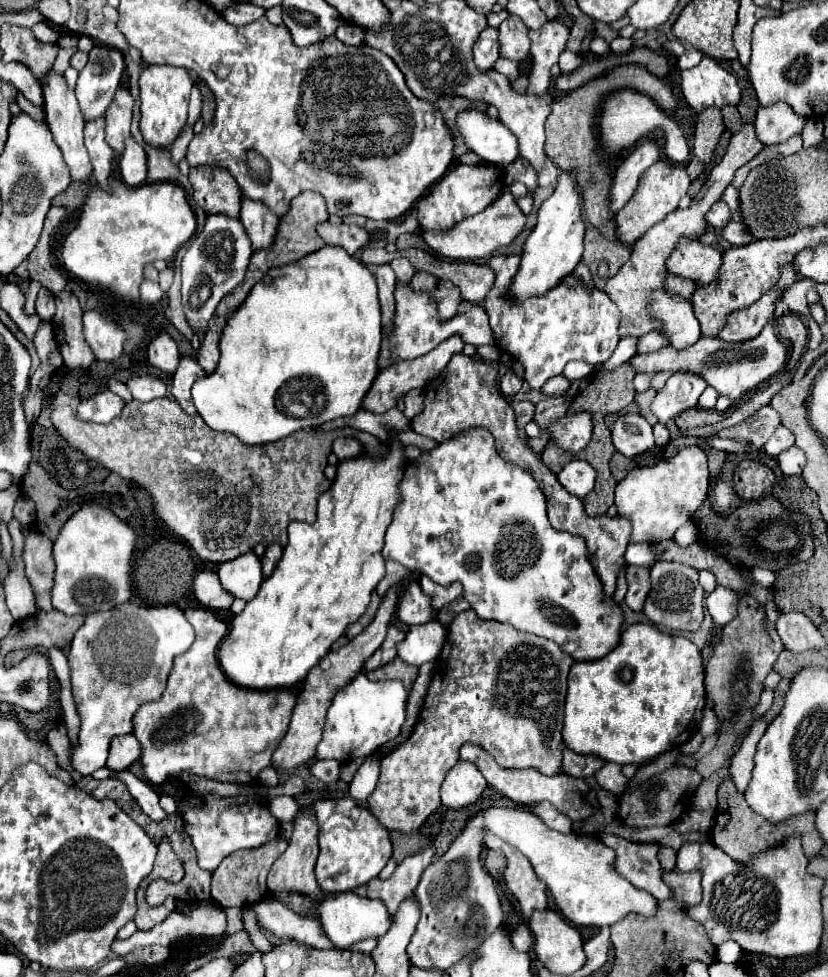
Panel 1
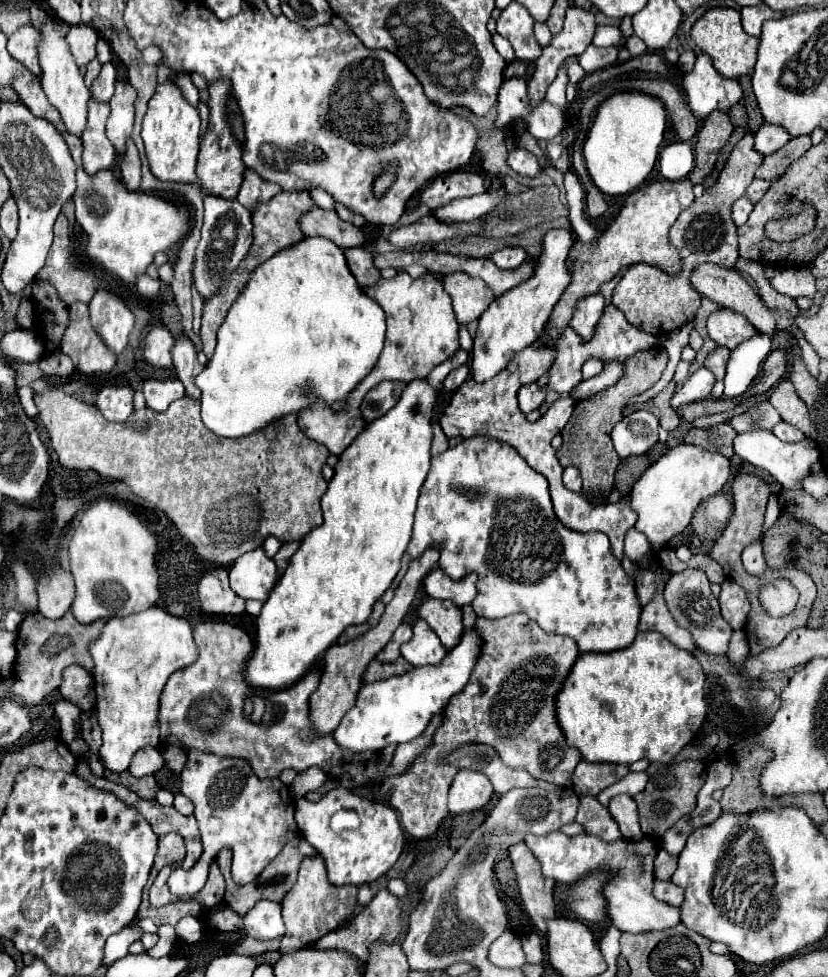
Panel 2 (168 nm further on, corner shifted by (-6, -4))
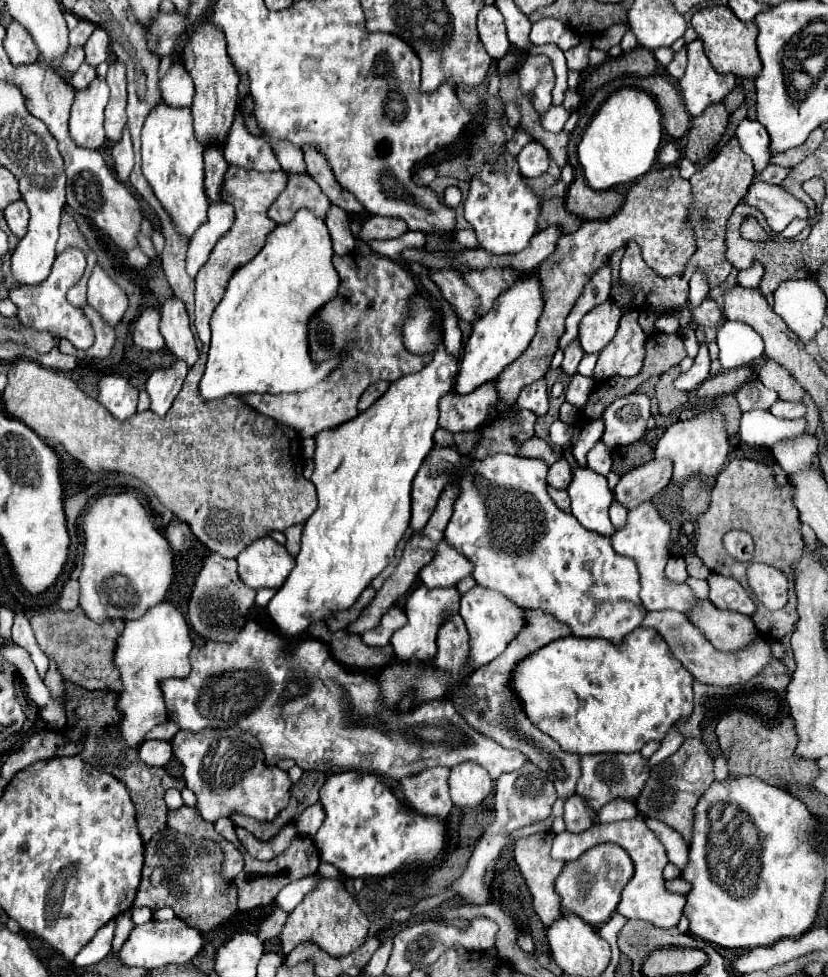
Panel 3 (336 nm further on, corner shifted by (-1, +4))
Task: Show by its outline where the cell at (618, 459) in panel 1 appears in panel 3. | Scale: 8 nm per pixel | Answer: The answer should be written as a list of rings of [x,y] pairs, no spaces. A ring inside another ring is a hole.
[[[643,439],[631,443],[631,445],[619,445],[611,451],[613,457],[613,471],[617,475],[623,475],[647,461],[653,459],[653,447],[647,445]]]

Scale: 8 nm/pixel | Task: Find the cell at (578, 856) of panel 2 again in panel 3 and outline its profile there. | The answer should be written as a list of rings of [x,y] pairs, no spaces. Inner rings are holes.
[[[635,817],[635,819],[629,819],[629,821],[619,821],[619,823],[595,823],[593,827],[589,827],[583,833],[563,831],[553,841],[551,857],[563,859],[563,861],[575,861],[587,849],[591,849],[595,845],[601,845],[601,843],[615,843],[615,845],[623,847],[629,853],[629,857],[635,865],[635,875],[627,883],[627,887],[623,889],[621,903],[619,903],[617,911],[627,919],[643,919],[643,921],[655,923],[661,929],[675,927],[679,923],[679,917],[683,913],[683,907],[685,907],[687,899],[685,899],[685,895],[671,893],[671,891],[665,889],[663,867],[669,863],[667,851],[665,851],[663,843],[653,835],[653,831],[645,825],[645,821],[641,817]]]

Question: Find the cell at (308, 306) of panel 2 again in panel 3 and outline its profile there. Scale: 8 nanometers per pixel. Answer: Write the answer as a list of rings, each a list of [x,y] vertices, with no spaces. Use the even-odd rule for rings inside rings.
[[[299,209],[291,223],[277,225],[275,231],[267,235],[267,243],[253,263],[243,265],[235,271],[225,291],[225,297],[217,305],[209,325],[211,325],[211,347],[207,369],[201,379],[201,395],[205,399],[219,399],[225,395],[243,393],[291,393],[319,383],[339,359],[329,359],[315,365],[307,355],[307,319],[315,313],[335,291],[339,289],[339,277],[335,275],[331,249],[331,235],[321,217],[313,215],[309,209]]]

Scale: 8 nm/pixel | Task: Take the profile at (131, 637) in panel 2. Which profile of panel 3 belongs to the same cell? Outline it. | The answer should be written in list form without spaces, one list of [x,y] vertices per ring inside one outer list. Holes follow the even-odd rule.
[[[159,603],[147,615],[143,615],[143,619],[125,623],[125,631],[117,641],[115,665],[121,669],[121,679],[125,685],[123,693],[119,695],[121,697],[119,711],[123,715],[119,731],[131,747],[139,745],[145,733],[149,733],[155,725],[167,719],[161,683],[165,679],[187,677],[191,673],[189,665],[191,647],[193,641],[189,625],[181,615],[181,611],[175,609],[171,603]]]

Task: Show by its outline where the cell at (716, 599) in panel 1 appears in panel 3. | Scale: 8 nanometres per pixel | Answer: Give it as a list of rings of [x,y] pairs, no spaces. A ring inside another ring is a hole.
[[[709,575],[709,595],[707,599],[717,607],[717,609],[731,609],[743,615],[753,615],[757,605],[749,597],[749,593],[731,577],[721,577],[721,575]]]

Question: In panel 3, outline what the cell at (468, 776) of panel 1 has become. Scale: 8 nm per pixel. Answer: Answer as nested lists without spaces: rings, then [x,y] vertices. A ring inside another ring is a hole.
[[[467,761],[451,769],[449,787],[453,805],[477,807],[493,791],[493,779],[481,765]]]

